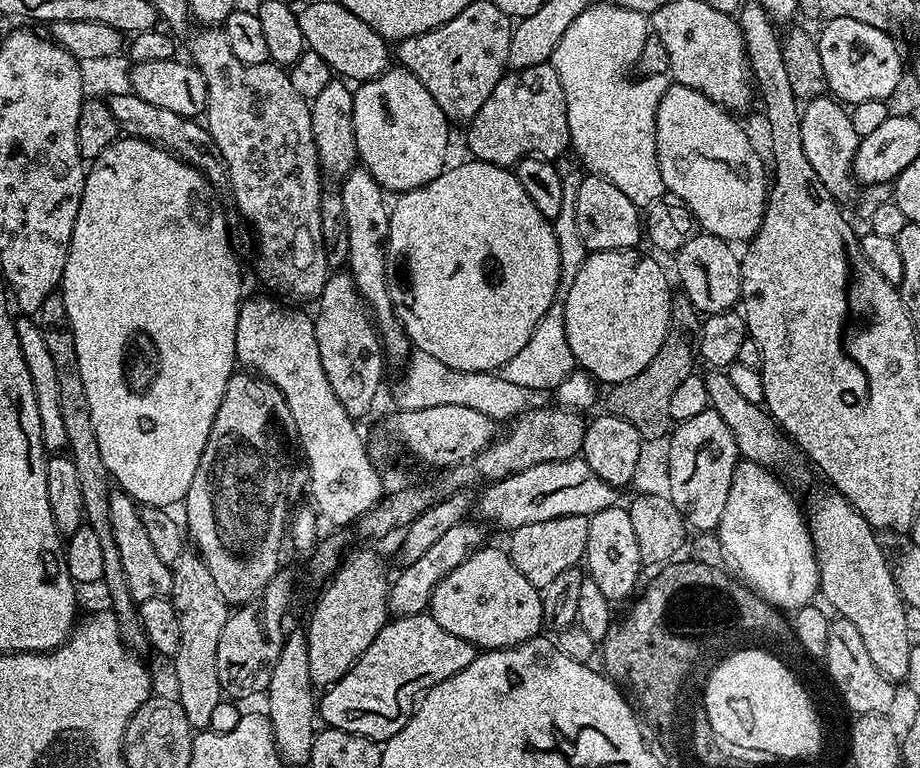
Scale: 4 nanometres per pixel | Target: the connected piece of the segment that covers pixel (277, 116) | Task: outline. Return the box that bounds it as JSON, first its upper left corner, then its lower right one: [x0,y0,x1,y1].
[188,26,330,302]

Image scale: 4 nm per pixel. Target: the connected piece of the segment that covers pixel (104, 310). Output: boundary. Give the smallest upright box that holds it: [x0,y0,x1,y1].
[62,136,242,509]

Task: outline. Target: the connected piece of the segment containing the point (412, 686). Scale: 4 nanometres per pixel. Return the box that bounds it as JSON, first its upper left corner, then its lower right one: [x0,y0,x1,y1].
[318,614,476,741]

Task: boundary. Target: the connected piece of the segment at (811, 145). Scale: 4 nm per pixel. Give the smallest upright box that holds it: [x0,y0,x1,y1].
[800,94,861,201]

